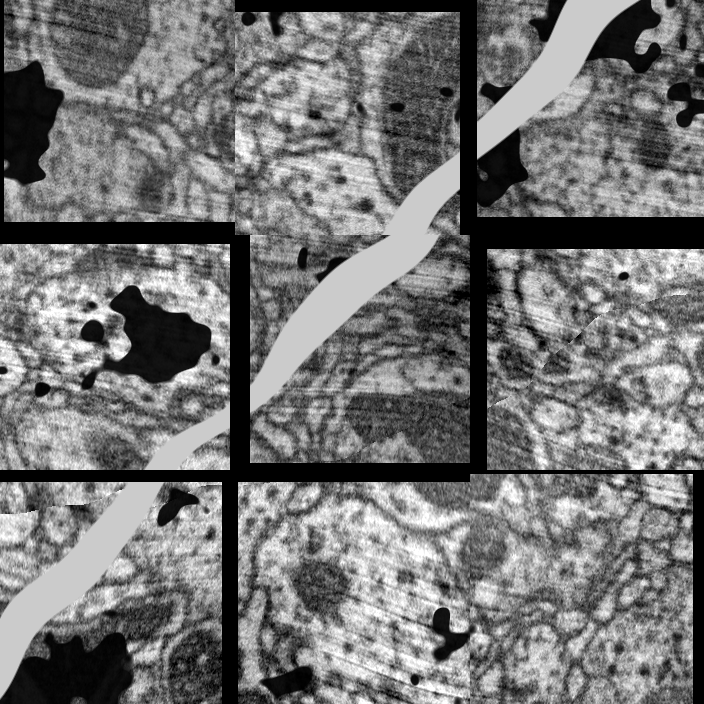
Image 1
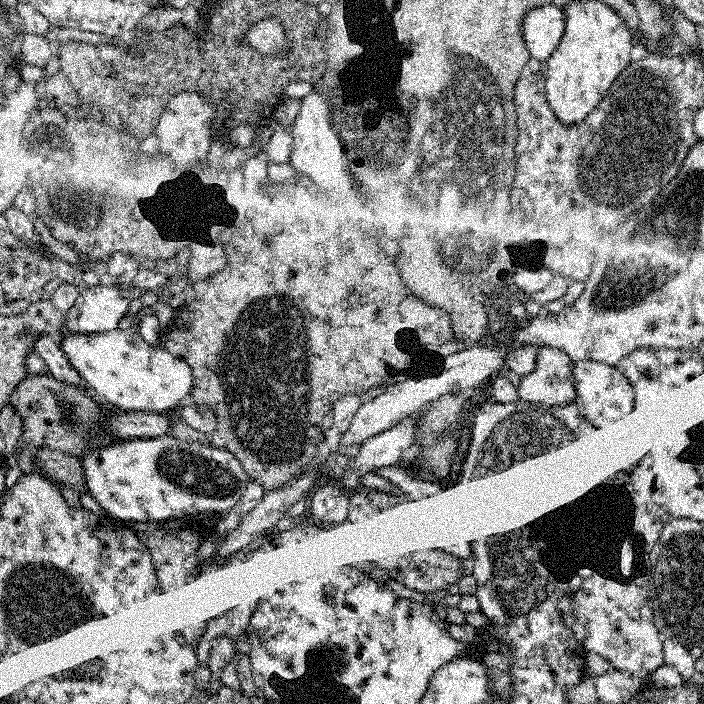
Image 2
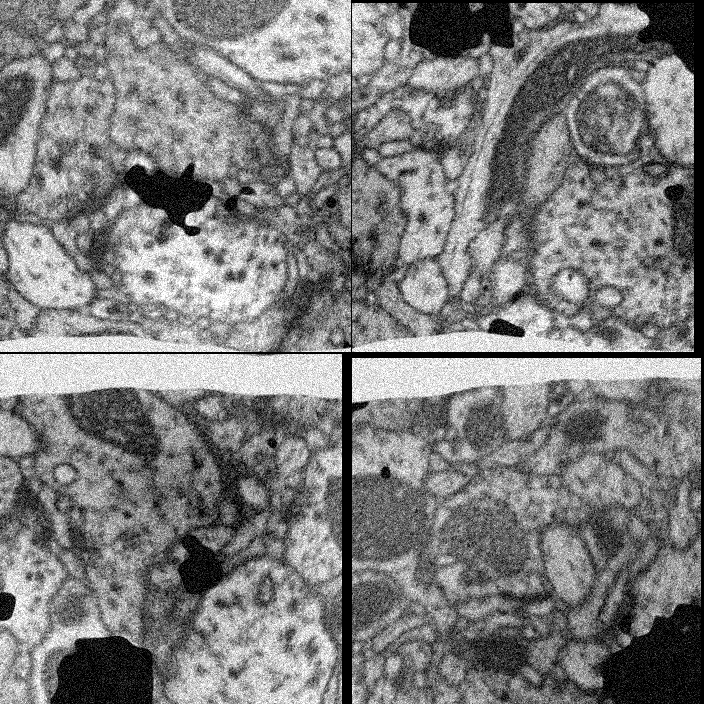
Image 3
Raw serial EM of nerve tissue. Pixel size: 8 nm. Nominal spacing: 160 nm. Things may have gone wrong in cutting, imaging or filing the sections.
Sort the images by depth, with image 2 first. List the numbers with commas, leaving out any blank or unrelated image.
2, 3, 1

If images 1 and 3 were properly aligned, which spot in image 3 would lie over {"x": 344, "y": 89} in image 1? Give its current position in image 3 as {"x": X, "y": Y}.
{"x": 477, "y": 101}

